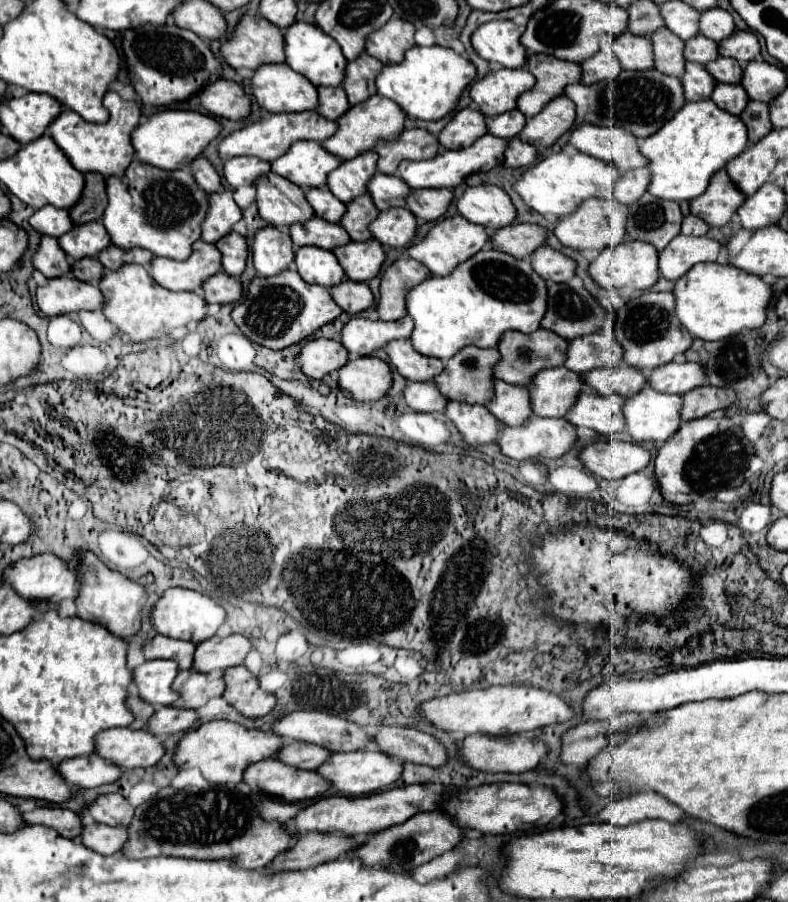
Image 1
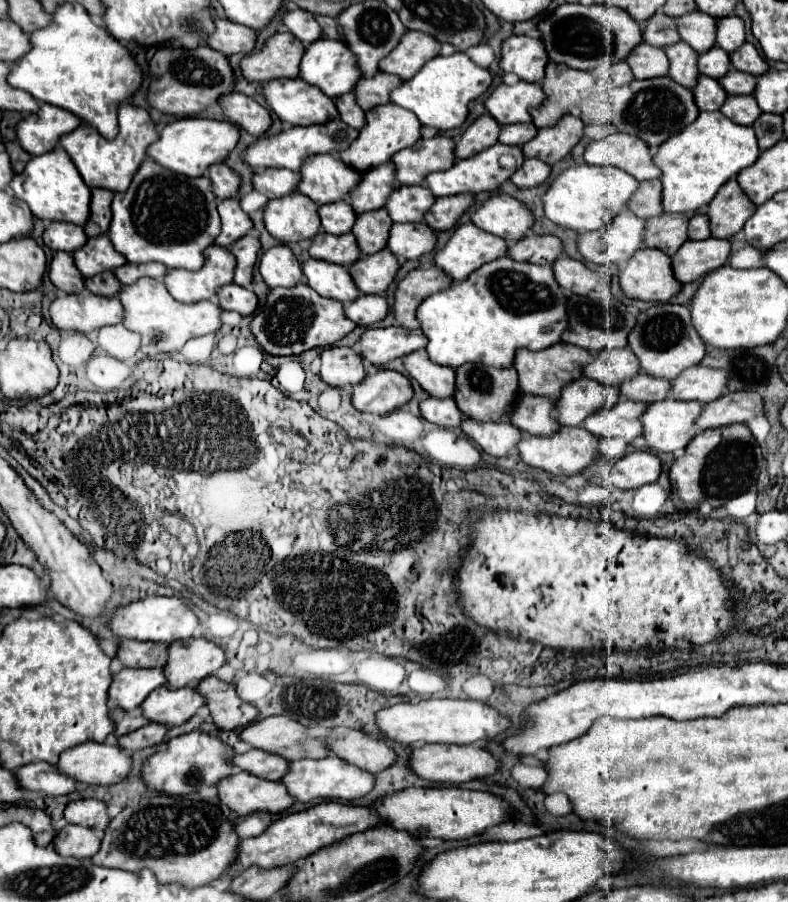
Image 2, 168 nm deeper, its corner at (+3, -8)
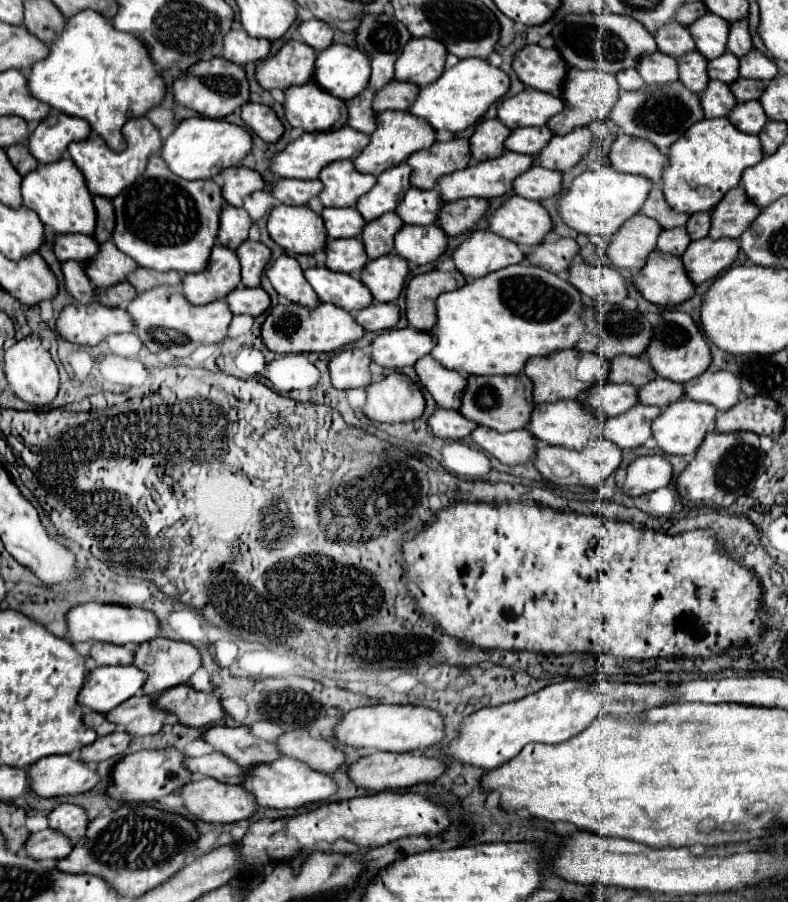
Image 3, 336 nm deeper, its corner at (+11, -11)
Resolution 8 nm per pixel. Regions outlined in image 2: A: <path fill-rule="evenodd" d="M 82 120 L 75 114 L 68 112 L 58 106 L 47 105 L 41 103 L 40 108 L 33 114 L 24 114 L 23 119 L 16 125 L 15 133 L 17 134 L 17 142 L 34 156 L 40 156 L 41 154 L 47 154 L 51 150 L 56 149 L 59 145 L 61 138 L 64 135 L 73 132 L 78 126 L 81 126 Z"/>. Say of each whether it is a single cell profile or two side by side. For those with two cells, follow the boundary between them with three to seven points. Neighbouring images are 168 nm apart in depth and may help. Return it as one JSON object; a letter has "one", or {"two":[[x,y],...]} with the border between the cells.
{"A":"one"}

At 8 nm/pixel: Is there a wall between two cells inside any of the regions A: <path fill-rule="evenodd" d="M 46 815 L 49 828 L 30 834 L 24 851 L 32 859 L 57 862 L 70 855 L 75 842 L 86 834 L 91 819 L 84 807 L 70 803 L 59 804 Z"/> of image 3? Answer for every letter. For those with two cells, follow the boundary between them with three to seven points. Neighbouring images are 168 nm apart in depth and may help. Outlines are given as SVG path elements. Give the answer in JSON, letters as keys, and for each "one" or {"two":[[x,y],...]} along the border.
{"A":{"two":[[49,828],[61,831],[75,841]]}}

